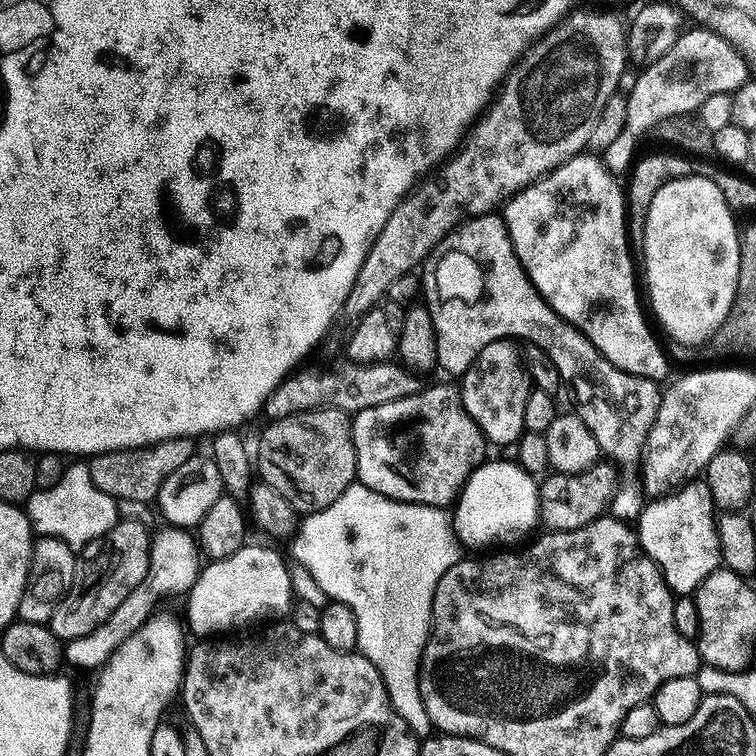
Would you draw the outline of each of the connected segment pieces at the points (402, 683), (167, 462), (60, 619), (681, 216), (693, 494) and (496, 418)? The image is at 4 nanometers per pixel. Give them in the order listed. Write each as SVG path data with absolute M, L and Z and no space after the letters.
M354 482L333 504L326 506L321 512L305 515L299 521L298 531L294 536L296 541L292 544L292 560L305 567L313 575L314 581L328 595L329 601L340 600L346 606L350 606L350 610L354 610L354 618L358 618L357 649L361 656L365 656L372 663L374 670L378 670L394 710L402 718L402 722L406 722L408 731L417 738L427 738L433 735L434 732L432 719L430 714L426 714L426 706L422 702L422 694L420 693L420 656L424 653L428 634L432 630L432 599L434 598L434 590L438 586L442 574L446 574L446 570L450 570L450 566L454 566L462 559L462 545L456 539L456 529L453 521L450 519L449 513L448 516L446 513L447 511L444 508L431 508L425 504L407 504L401 500L391 500L389 496L383 496L374 490L370 490L365 484Z
M179 436L173 440L160 440L157 444L149 444L142 448L123 448L118 451L96 453L87 463L91 481L98 490L107 494L109 499L129 500L132 504L144 504L155 501L160 492L162 482L182 466L190 455L189 437Z
M119 520L89 544L79 549L76 573L67 596L62 597L50 621L52 633L61 642L82 638L90 634L147 576L152 537L150 529L136 520Z
M687 176L666 182L666 186L662 186L662 190L658 190L652 201L648 203L648 213L644 219L644 235L642 237L644 276L648 279L648 296L652 299L652 308L656 311L661 326L668 331L667 339L669 341L703 346L702 344L706 343L716 331L719 333L725 327L738 286L740 232L738 231L738 224L736 228L735 218L737 219L733 209L729 208L728 203L722 198L722 190L718 190L718 186L714 186L714 182L710 182L705 176Z
M702 480L683 483L676 491L649 501L636 520L640 547L657 565L675 595L691 595L716 568L721 567L722 536L710 490Z
M511 339L486 346L462 377L460 396L464 399L464 409L484 431L484 439L489 445L514 443L525 433L526 398L533 391L534 384L528 381L529 369L522 359L521 349L519 352L515 346Z

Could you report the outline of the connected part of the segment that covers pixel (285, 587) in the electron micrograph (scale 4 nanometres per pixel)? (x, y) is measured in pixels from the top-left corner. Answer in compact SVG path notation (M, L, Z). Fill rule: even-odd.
M245 543L244 547L238 549L221 560L213 560L205 563L199 569L196 581L192 588L186 592L188 598L188 624L186 628L196 638L212 638L217 634L228 634L231 628L240 628L259 616L272 616L268 618L280 618L289 611L294 603L291 576L289 567L276 554L272 548L263 548L260 544Z

